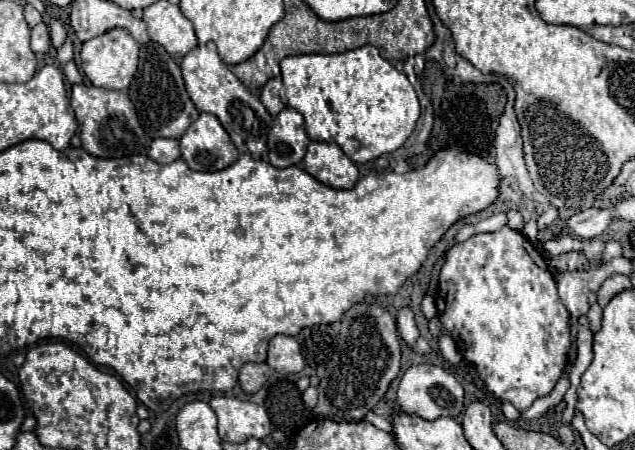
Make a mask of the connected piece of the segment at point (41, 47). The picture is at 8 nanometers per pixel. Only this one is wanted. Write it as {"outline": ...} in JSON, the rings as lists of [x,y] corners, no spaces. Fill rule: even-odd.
{"outline":[[[39,23],[31,29],[31,49],[33,53],[47,53],[51,47],[51,39],[49,39],[49,31],[45,27],[45,23]]]}

